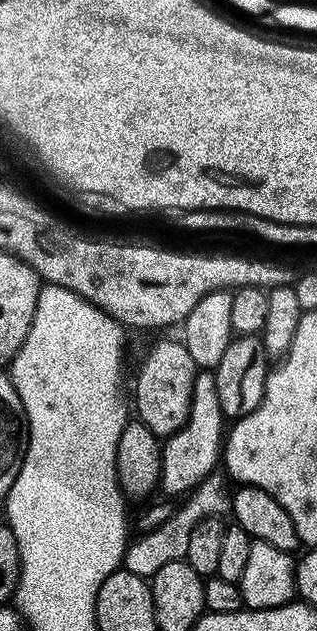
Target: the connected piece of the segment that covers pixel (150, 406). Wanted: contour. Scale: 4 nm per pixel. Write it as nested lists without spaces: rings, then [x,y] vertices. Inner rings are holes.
[[[161,339],[145,355],[141,368],[137,371],[137,388],[133,395],[137,398],[137,415],[140,422],[151,429],[158,437],[168,437],[180,430],[188,419],[191,409],[192,387],[197,374],[198,365],[191,361],[191,353],[187,353],[184,342],[173,339]]]

